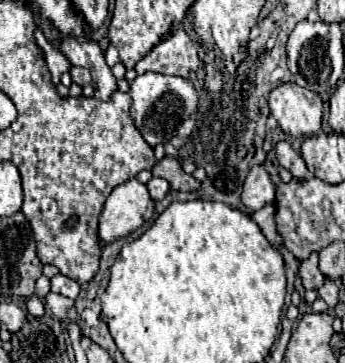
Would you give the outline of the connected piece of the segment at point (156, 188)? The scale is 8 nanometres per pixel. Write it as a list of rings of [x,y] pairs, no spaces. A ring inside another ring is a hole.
[[[152,177],[152,179],[146,183],[146,187],[148,187],[148,191],[150,191],[150,197],[152,197],[154,201],[160,201],[160,199],[164,199],[164,197],[166,197],[166,193],[170,191],[170,185],[168,185],[168,181],[166,181],[166,179],[160,179],[160,177]]]

